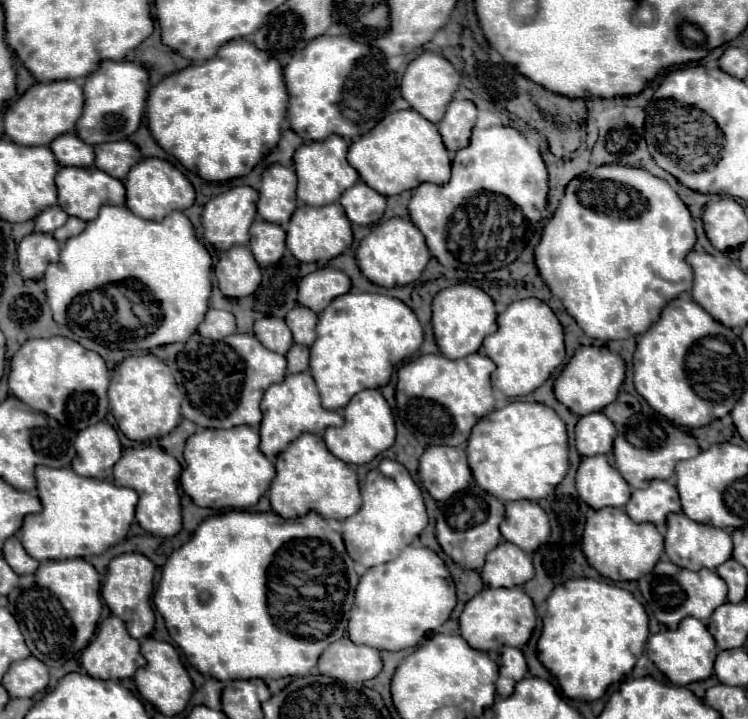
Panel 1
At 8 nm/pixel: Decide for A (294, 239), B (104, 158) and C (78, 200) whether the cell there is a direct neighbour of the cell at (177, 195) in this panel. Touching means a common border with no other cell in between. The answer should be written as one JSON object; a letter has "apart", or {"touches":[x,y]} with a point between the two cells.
{"A":"apart","B":{"touches":[131,167]},"C":{"touches":[125,192]}}

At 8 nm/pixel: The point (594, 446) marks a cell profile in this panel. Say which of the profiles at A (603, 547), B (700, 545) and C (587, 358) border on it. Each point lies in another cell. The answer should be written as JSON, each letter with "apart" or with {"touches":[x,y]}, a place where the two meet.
{"A":"apart","B":"apart","C":{"touches":[590,413]}}

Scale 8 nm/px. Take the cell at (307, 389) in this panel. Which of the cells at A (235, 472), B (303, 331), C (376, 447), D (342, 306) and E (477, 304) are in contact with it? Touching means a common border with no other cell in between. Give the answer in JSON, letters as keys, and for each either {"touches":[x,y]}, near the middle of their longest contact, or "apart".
{"A":{"touches":[259,445]},"B":"apart","C":{"touches":[334,426]},"D":{"touches":[320,396]},"E":"apart"}

